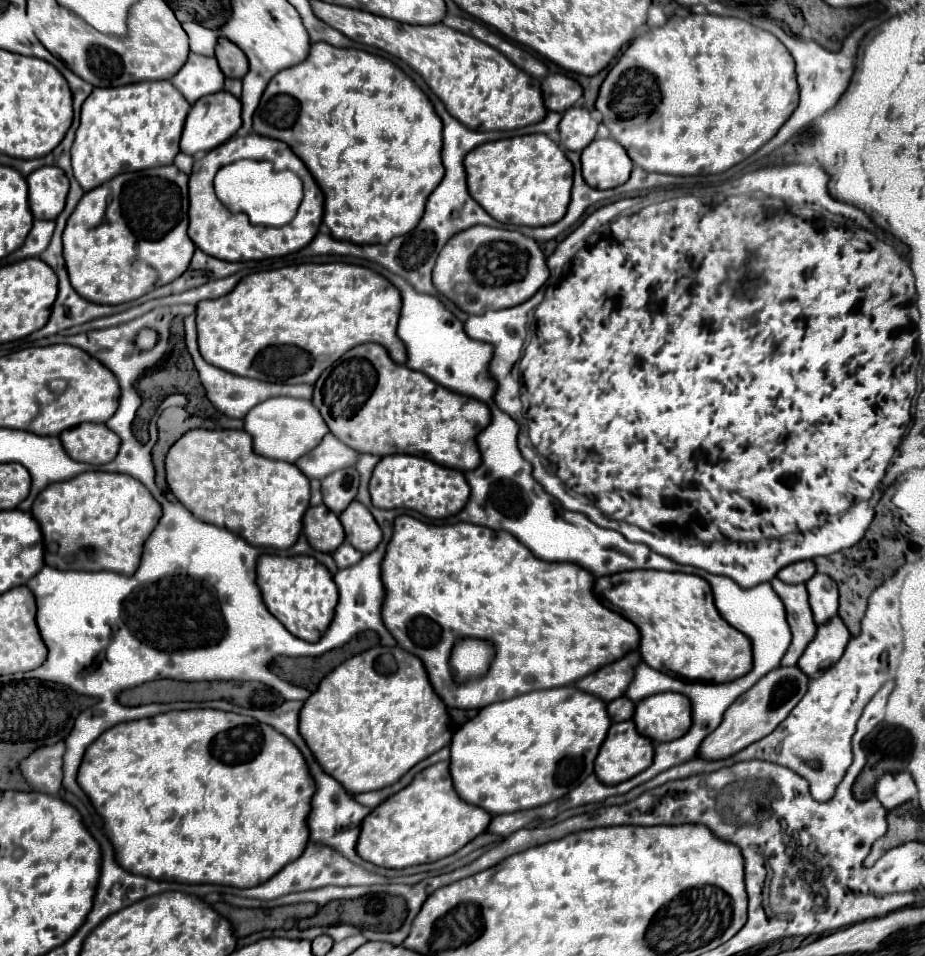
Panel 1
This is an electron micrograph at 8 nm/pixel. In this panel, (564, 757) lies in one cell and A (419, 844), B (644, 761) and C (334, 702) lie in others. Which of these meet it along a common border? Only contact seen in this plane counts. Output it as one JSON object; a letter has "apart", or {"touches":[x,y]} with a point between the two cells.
{"A":{"touches":[463,798]},"B":{"touches":[600,747]},"C":{"touches":[451,738]}}

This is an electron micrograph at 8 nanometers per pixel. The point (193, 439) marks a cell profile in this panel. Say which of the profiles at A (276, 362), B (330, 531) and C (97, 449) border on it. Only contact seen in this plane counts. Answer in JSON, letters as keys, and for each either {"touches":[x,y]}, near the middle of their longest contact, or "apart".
{"A":"apart","B":{"touches":[302,518]},"C":"apart"}

